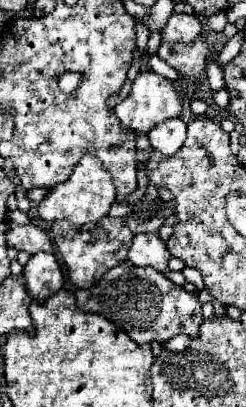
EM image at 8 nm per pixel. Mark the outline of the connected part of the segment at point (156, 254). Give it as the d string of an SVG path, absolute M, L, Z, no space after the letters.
M152 231L152 233L138 233L134 235L134 241L132 241L132 247L128 251L128 259L138 265L138 267L154 267L162 273L168 275L170 281L178 283L178 285L184 285L186 283L186 277L182 273L176 273L176 271L170 271L168 269L168 261L170 261L170 253L168 249L164 251L164 241L160 239L158 231Z

